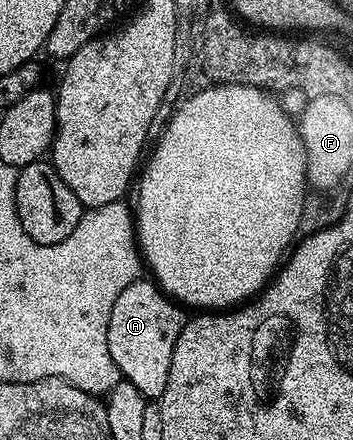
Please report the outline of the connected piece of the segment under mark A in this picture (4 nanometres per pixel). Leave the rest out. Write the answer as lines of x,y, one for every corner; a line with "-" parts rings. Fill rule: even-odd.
140,277
121,292
121,297
117,297
117,302
113,304
113,313
109,313
109,357
113,357
120,376
132,383
149,401
158,401
165,393
165,385
169,381
169,365
173,361
173,345
177,345
177,337
185,322
182,310
184,308
164,294
150,278

